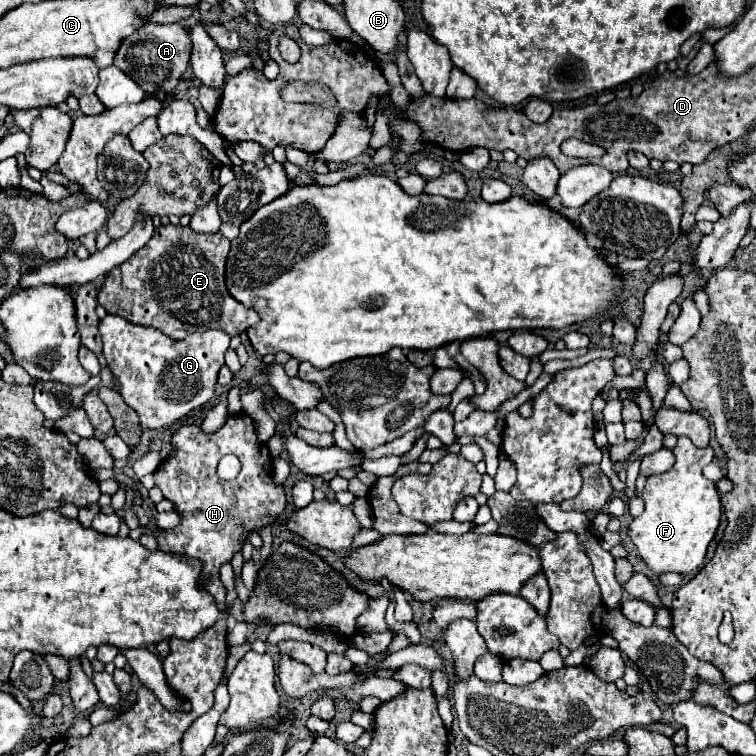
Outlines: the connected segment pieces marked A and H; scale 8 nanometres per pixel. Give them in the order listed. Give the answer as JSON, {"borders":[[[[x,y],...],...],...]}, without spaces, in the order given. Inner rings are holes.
{"borders":[[[[147,22],[135,34],[123,40],[117,56],[115,66],[121,68],[127,76],[131,76],[147,94],[155,90],[171,92],[183,80],[183,74],[189,66],[191,58],[191,32],[187,26],[181,24],[155,24]]],[[[243,412],[229,416],[225,426],[213,434],[201,432],[199,426],[181,426],[171,442],[177,452],[157,468],[155,484],[175,504],[175,510],[183,514],[183,520],[177,528],[159,534],[159,550],[203,560],[203,586],[211,590],[223,608],[225,588],[219,580],[219,566],[241,550],[249,530],[259,530],[259,526],[275,520],[285,510],[285,492],[273,484],[269,450],[257,440],[253,420],[247,414],[243,416]],[[225,454],[235,454],[241,460],[241,472],[231,482],[217,476],[217,462]]]]}

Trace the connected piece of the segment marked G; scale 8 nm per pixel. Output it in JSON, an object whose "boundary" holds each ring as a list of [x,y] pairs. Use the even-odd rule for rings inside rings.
{"boundary":[[[107,314],[99,332],[103,336],[103,354],[113,376],[121,382],[123,400],[137,410],[143,430],[161,428],[187,416],[191,410],[207,404],[215,392],[219,368],[225,364],[225,352],[231,336],[223,330],[205,330],[185,340],[171,340],[151,326],[135,326],[125,318]]]}

